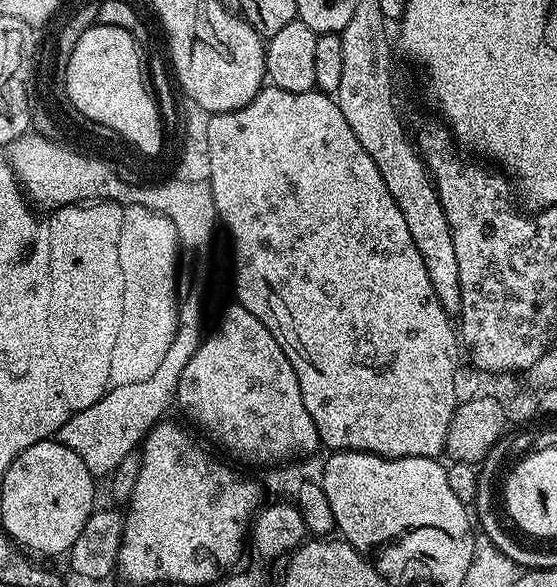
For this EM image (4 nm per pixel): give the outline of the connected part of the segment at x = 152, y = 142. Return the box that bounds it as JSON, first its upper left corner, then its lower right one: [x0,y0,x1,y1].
[61,24,163,157]

